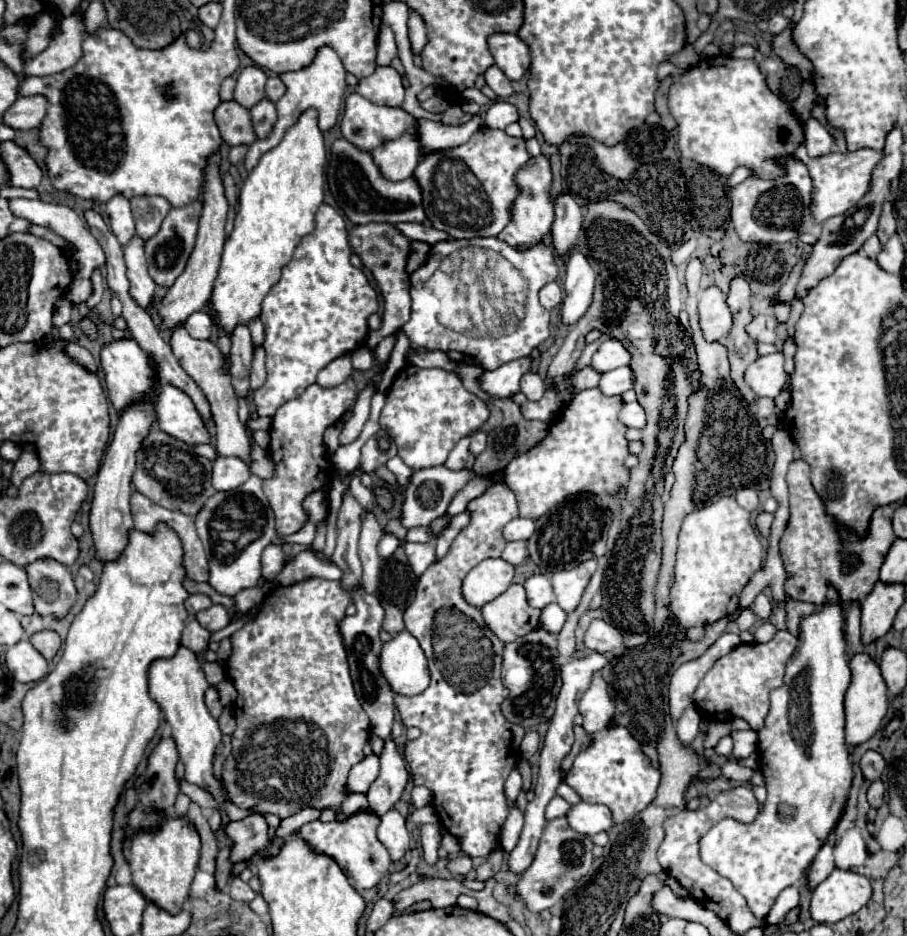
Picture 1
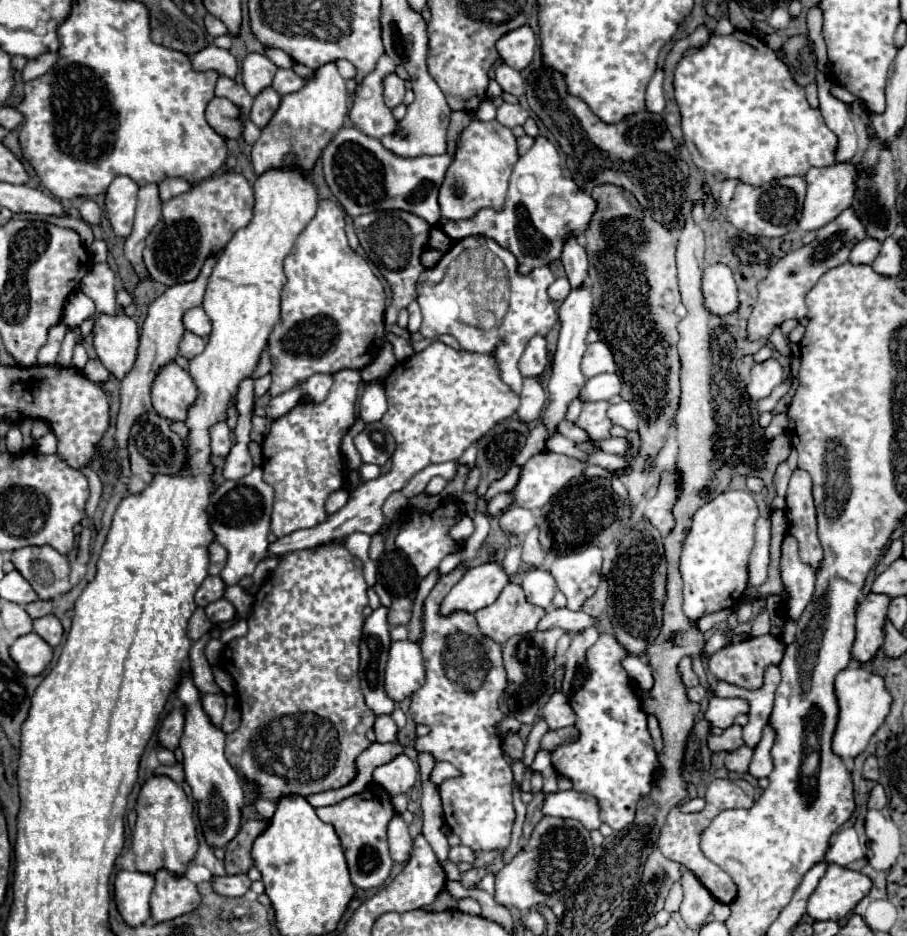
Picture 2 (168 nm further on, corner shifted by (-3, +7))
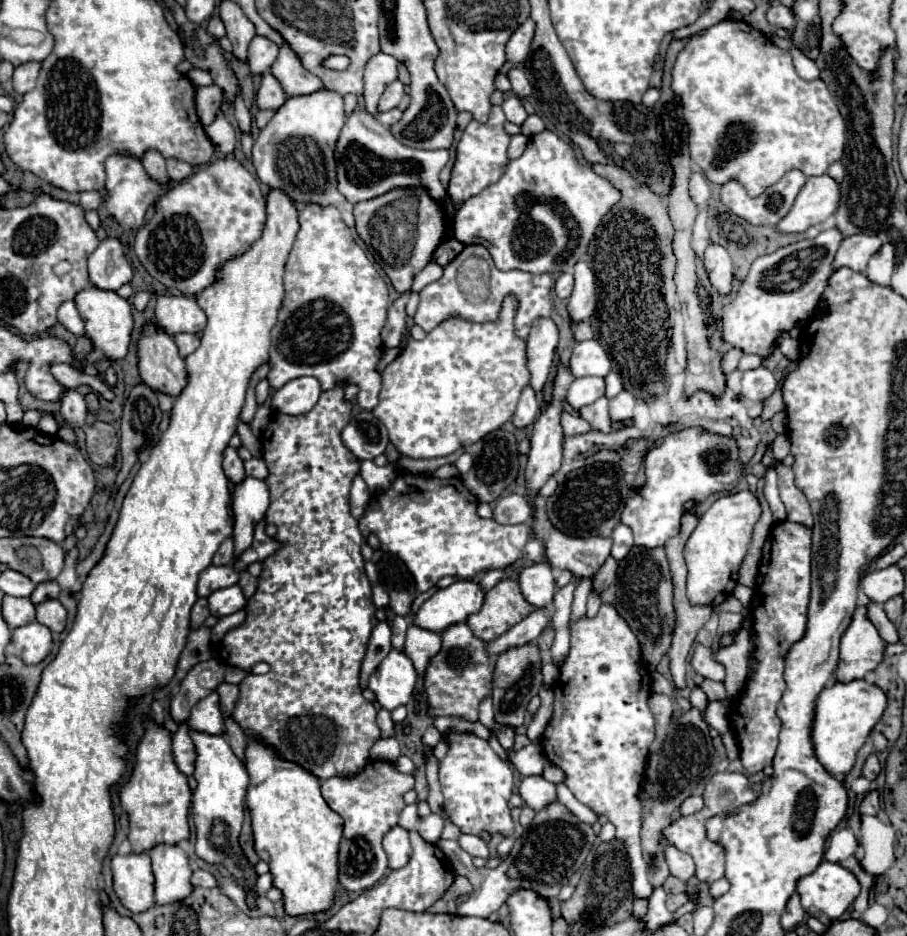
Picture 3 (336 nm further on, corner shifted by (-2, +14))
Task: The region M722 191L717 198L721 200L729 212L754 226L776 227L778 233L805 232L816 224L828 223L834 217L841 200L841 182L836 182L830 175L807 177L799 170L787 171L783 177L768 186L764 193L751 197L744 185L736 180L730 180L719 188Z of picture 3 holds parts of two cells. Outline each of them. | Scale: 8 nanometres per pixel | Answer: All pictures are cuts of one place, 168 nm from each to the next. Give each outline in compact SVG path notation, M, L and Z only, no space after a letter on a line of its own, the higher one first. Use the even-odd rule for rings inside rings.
M799 170L787 171L778 182L768 186L764 193L757 195L757 197L751 197L740 182L730 180L719 188L719 191L722 191L722 193L717 195L717 198L729 209L729 212L741 217L741 219L744 219L751 225L776 227L788 215L792 206L794 206L796 197L800 193L802 186L804 186L806 178L807 176Z
M830 175L807 177L790 212L776 226L778 233L805 232L816 224L828 223L841 200L841 182Z

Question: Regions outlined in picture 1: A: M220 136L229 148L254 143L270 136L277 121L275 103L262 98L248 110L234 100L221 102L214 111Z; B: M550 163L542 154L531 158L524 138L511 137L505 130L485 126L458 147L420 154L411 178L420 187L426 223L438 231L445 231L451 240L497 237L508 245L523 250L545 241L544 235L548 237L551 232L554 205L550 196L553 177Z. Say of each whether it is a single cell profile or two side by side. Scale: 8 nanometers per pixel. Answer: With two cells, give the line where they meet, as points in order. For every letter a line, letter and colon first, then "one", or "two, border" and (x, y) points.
A: two, border (249, 110), (249, 117), (257, 139)
B: two, border (530, 157), (514, 177), (520, 190), (513, 201), (509, 221), (497, 236)

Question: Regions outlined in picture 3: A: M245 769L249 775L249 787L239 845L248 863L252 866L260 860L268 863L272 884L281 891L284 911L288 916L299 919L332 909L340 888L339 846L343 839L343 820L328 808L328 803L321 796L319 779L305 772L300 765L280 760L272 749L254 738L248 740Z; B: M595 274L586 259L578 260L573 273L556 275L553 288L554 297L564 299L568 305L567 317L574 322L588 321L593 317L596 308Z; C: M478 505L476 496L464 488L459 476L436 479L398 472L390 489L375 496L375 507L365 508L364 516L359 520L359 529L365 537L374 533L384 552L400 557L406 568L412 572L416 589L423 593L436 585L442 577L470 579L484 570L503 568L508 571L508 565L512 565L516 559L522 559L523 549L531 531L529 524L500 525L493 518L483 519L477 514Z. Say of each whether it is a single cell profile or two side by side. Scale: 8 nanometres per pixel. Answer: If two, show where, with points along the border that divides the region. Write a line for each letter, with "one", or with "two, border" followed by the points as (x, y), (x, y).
A: two, border (245, 806), (250, 815), (253, 848), (261, 859)
B: two, border (573, 273), (572, 290), (565, 301)
C: one

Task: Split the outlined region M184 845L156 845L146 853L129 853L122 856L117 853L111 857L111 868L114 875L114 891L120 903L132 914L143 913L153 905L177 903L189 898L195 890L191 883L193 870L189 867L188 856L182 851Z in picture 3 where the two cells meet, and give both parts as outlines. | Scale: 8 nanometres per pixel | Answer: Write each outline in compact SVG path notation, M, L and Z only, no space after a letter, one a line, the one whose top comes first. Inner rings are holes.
M156 845L153 849L148 851L151 859L151 866L154 875L154 898L155 904L166 905L170 903L177 903L186 898L189 898L195 890L195 886L191 883L193 870L189 867L188 856L182 851L184 845Z
M131 852L126 856L115 853L111 859L111 871L114 875L113 888L121 905L131 911L132 914L143 913L145 910L152 908L155 905L155 889L150 856L146 853Z

